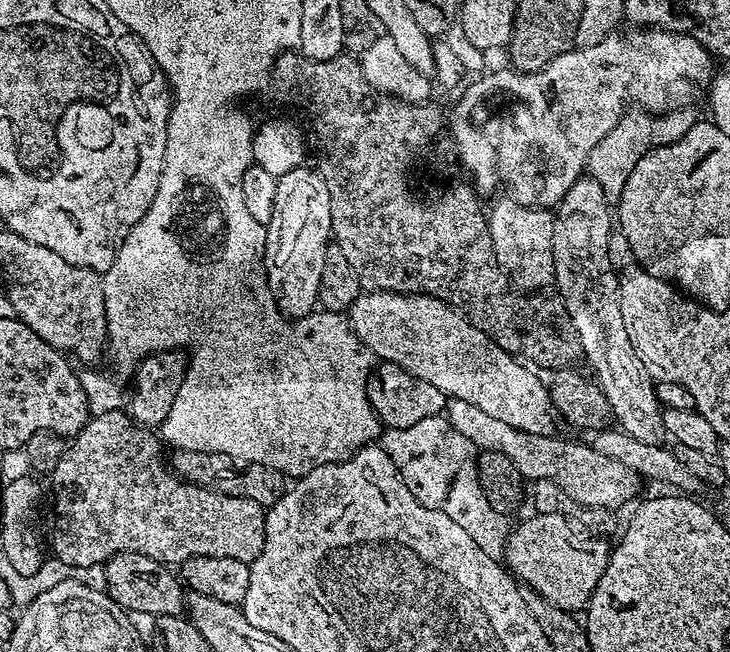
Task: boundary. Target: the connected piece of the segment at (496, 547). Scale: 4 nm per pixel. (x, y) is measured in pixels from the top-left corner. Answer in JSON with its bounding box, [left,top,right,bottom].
[379,416,510,557]

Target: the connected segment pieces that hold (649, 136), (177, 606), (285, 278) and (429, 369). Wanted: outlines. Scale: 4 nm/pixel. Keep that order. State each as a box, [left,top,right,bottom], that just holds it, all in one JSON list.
[[586,107,698,198],[103,552,186,616],[266,166,332,318],[346,291,558,435]]

